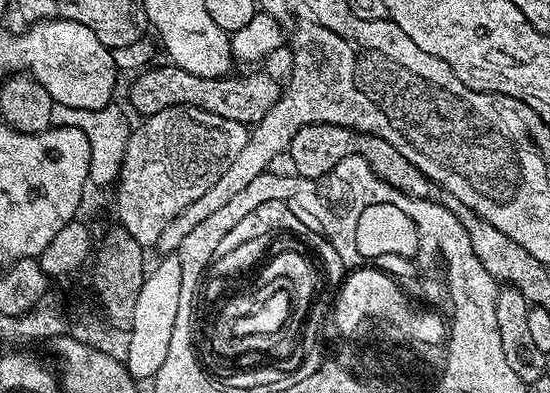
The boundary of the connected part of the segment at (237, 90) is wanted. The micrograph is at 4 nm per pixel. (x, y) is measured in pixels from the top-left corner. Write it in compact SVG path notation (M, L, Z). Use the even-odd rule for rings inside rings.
M166 63L164 65L165 65L164 67L151 66L150 68L147 68L146 70L139 72L133 78L135 80L131 83L131 85L128 89L128 99L133 107L133 109L140 113L139 116L145 117L150 114L157 114L158 111L165 110L166 107L186 105L186 106L196 106L200 110L210 111L211 114L219 115L224 119L231 119L235 122L242 122L246 126L251 126L253 124L256 124L257 122L259 122L261 119L263 119L265 117L266 112L270 111L271 107L274 107L274 103L276 103L278 101L278 99L280 98L281 92L282 92L281 82L278 83L272 76L270 76L266 73L248 73L246 75L240 75L238 77L236 77L237 75L229 75L226 77L204 77L204 76L192 75L188 71L186 71L184 68L178 68L176 65L173 65L171 63Z

